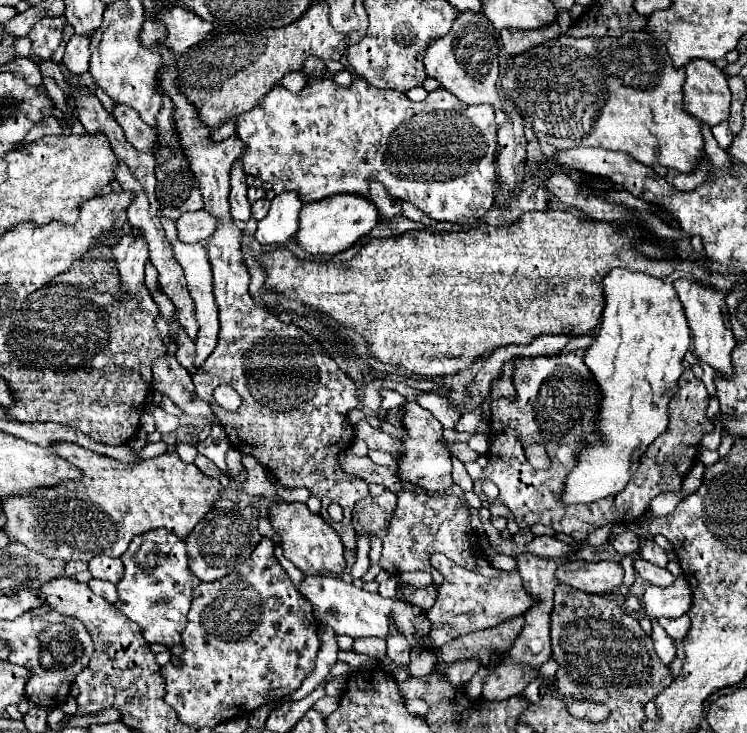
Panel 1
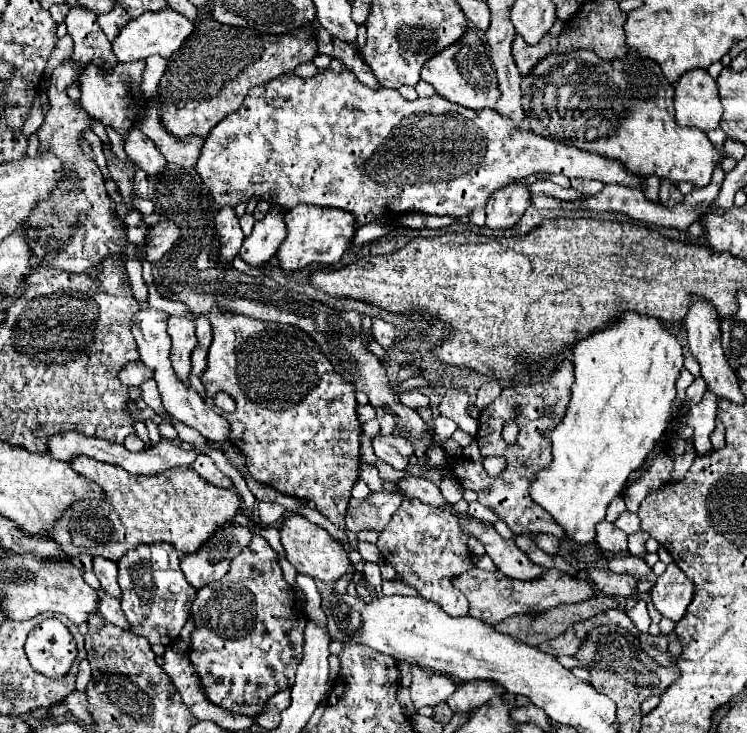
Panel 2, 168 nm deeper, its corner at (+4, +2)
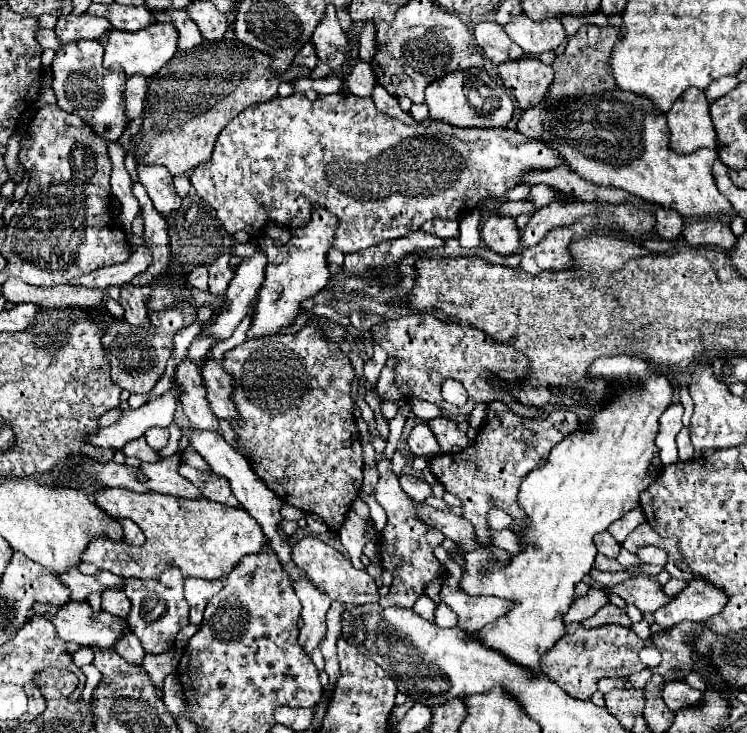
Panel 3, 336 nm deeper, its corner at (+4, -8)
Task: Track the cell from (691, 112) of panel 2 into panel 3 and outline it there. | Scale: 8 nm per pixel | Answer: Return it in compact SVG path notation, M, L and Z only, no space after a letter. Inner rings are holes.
M688 88L666 114L670 148L688 154L698 148L716 148L716 132L710 120L710 102L704 90Z

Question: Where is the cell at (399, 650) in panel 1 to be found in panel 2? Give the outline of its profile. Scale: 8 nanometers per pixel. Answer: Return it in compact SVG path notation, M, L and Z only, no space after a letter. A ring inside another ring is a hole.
M412 666L410 692L416 708L436 706L444 702L454 690L456 684L450 682L450 678L442 678L440 674L426 674L426 670L418 670L418 666Z

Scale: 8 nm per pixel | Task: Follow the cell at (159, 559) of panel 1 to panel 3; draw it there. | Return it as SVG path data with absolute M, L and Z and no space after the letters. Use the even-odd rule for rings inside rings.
M166 568L158 578L150 580L134 580L126 578L126 596L132 602L132 608L126 616L126 622L130 624L132 632L140 638L144 650L148 654L162 654L174 646L176 634L190 622L188 620L188 604L182 594L182 582L184 576L178 572L178 568Z

